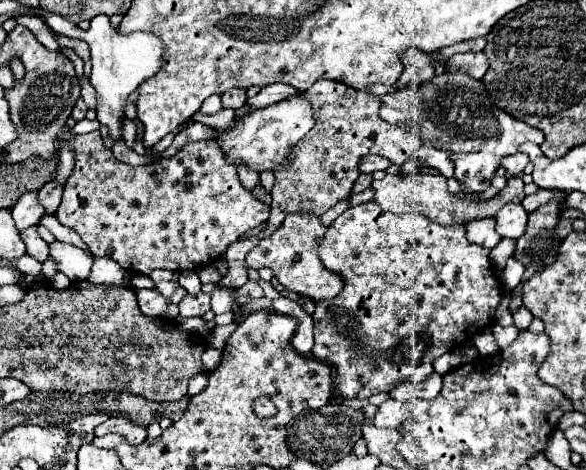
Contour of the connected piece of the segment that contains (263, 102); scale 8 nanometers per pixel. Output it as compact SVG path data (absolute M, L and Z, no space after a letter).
M269 84L265 88L261 88L261 92L253 98L247 100L247 104L251 108L265 108L265 106L271 106L271 104L277 104L281 100L287 100L287 98L293 98L297 94L297 90L293 86L287 86L287 84Z

